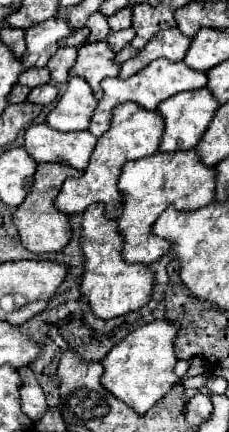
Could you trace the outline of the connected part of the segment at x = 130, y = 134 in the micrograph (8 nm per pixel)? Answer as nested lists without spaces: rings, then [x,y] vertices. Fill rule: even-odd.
[[[132,102],[116,106],[112,126],[102,138],[98,138],[88,168],[80,178],[68,178],[64,182],[56,198],[56,208],[64,214],[76,214],[84,212],[94,202],[104,202],[106,216],[118,218],[122,214],[122,194],[118,194],[118,176],[122,172],[122,166],[130,160],[154,154],[160,146],[160,138],[162,138],[162,116],[158,114],[158,110],[142,110]]]

